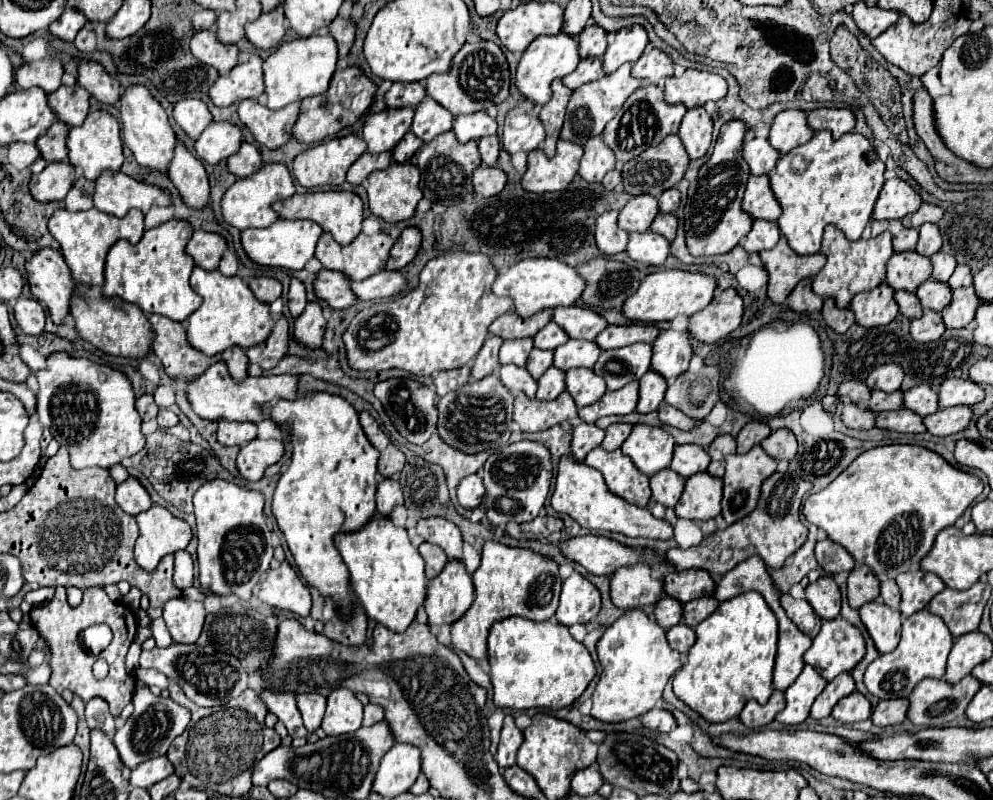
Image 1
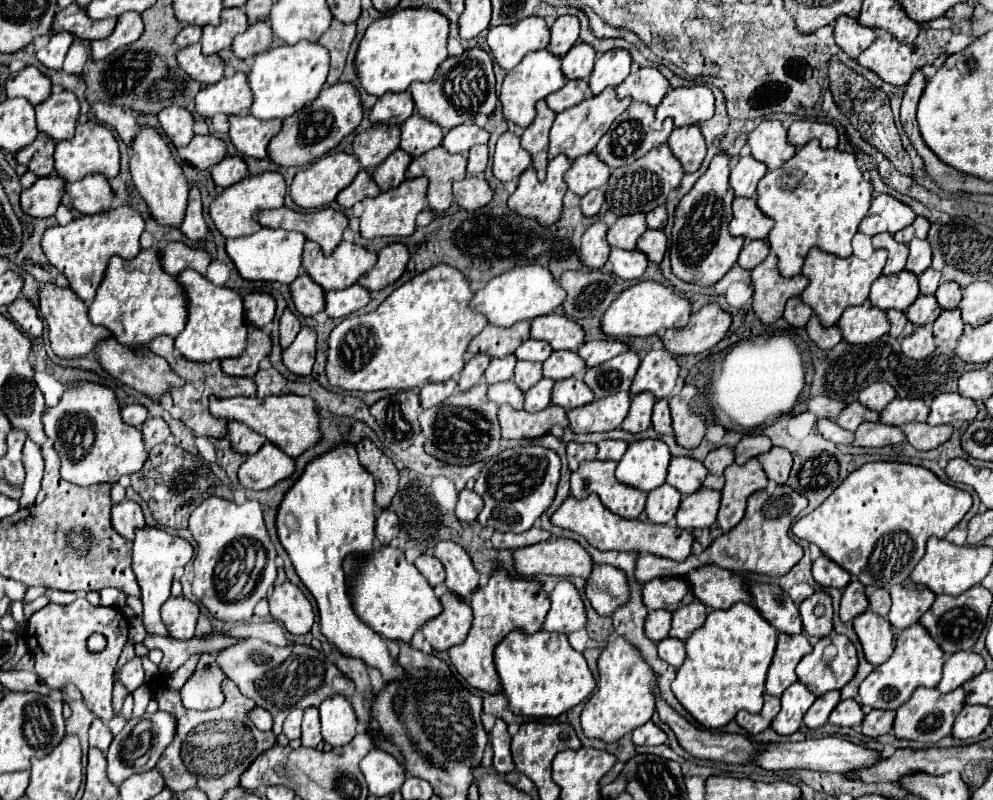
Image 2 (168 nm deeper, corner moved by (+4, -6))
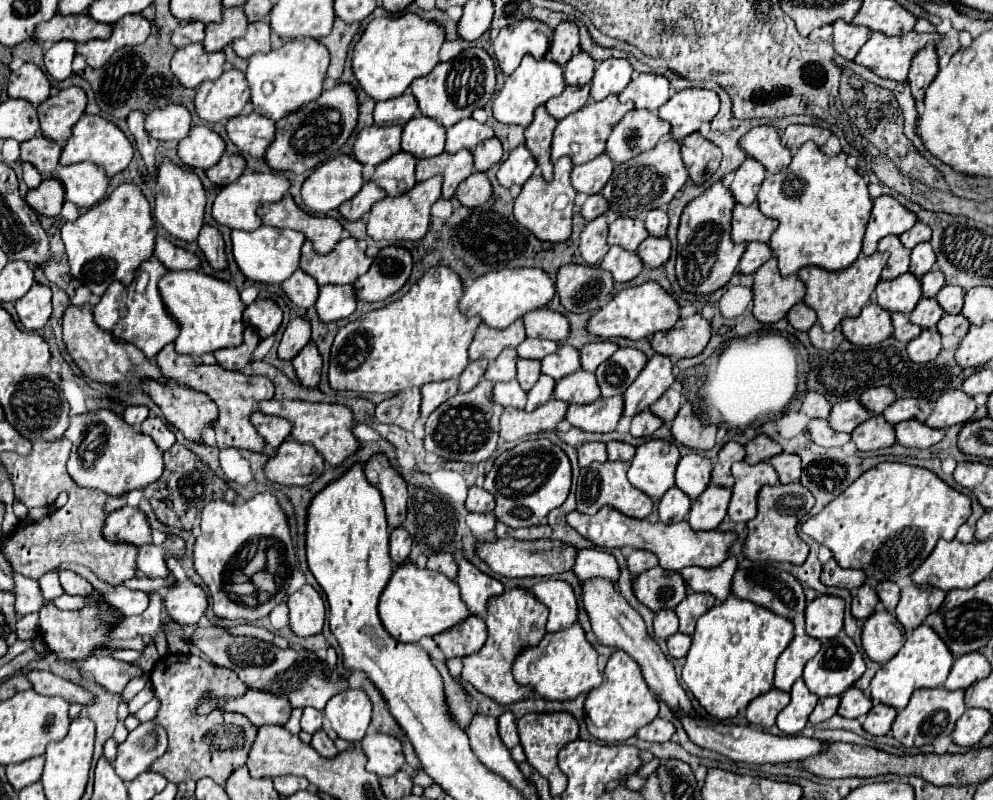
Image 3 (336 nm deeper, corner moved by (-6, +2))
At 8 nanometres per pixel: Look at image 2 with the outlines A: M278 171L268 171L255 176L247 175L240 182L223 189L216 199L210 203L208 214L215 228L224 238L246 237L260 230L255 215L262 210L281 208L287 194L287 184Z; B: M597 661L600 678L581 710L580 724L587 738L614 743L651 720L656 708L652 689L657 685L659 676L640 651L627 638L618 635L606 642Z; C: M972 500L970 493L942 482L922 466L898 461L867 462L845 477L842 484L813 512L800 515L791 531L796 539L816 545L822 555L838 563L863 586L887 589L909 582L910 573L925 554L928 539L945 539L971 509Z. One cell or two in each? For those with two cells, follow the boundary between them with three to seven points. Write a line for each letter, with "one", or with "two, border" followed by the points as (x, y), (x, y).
A: one
B: one
C: one

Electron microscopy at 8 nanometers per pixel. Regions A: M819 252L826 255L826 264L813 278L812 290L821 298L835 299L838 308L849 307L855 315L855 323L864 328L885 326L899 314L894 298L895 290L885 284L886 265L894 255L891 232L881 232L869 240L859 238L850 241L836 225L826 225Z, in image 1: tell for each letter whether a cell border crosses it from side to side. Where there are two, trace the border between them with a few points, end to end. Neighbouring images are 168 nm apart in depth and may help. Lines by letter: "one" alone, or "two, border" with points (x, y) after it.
A: two, border (884, 281), (869, 290), (859, 292), (849, 302), (849, 306)

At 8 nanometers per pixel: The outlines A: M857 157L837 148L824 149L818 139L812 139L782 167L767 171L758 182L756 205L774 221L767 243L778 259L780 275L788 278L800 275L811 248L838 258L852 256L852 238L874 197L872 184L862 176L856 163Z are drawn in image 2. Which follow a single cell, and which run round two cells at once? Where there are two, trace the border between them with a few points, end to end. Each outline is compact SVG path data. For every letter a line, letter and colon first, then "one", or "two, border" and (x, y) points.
A: one

